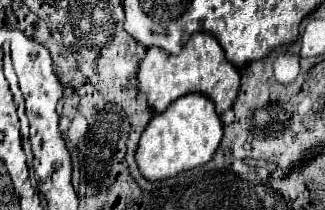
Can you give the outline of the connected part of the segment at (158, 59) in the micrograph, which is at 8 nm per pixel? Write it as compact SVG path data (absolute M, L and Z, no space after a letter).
M196 33L178 55L172 55L160 47L150 47L138 67L138 87L148 97L150 107L158 113L186 93L202 93L214 101L216 113L222 115L236 101L240 91L240 73L230 61L226 61L224 49L214 35Z

